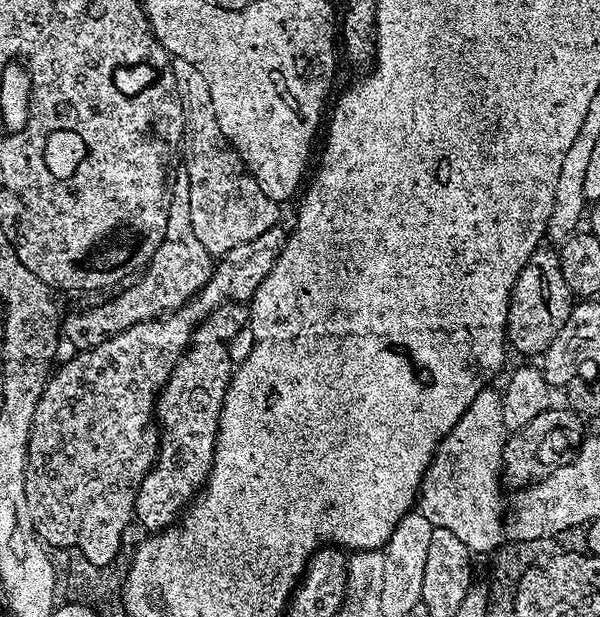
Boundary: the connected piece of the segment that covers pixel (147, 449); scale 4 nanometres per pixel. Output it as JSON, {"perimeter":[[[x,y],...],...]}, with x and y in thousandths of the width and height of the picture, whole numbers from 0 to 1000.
{"perimeter":[[[452,370],[417,392],[403,392],[403,399],[390,399],[390,405],[378,408],[355,433],[343,464],[313,491],[272,515],[238,519],[163,561],[128,569],[120,574],[127,577],[117,579],[107,592],[102,588],[80,611],[70,645],[63,645],[63,665],[57,665],[43,749],[43,814],[50,818],[57,859],[75,883],[118,888],[158,914],[187,914],[192,909],[207,861],[223,843],[230,794],[243,768],[253,763],[267,731],[270,708],[257,679],[262,642],[320,556],[327,527],[375,491],[377,475],[397,470],[403,476],[418,476],[437,464],[437,451],[450,444],[470,399],[480,389],[480,376],[470,370]]]}

